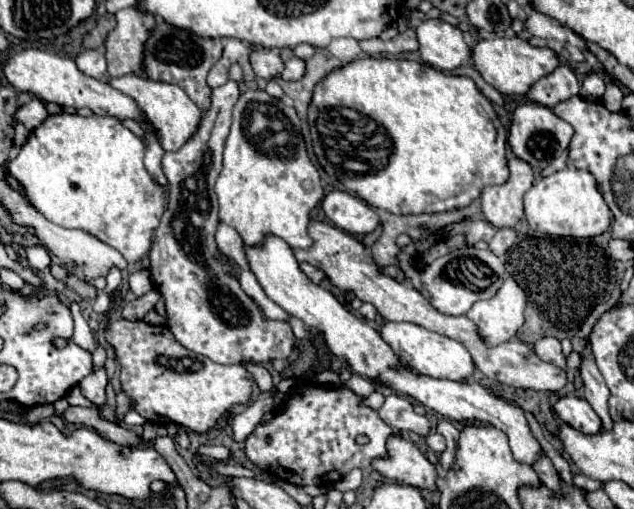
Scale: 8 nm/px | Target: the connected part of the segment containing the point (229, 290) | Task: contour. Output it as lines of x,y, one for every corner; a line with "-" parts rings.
228,81
222,87
212,89
212,107
204,113
198,133
174,153
166,153
162,169
168,177
168,209
156,229
156,237
150,249
150,271
154,285
166,303
166,325
176,341
188,351
206,355
214,363
268,363
274,359
288,359
292,353
294,335
288,323
270,321
262,315
260,307
242,291
238,279
232,273
232,265
222,261
218,255
214,233
220,225
218,219
218,197
214,193
214,181
222,171
222,151
232,123
232,107
238,101
238,83

